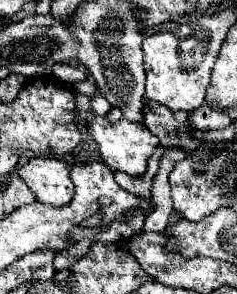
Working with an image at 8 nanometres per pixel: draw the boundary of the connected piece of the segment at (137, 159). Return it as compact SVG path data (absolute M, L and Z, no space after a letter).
M91 115L87 119L87 131L97 141L103 163L109 165L115 171L125 171L129 175L145 173L147 159L151 157L153 149L157 147L157 137L143 123L133 123L133 121L127 121L127 119L119 119L115 123L111 123L111 121L107 121L107 117Z

